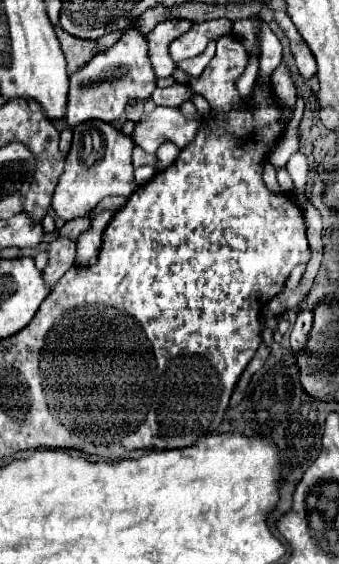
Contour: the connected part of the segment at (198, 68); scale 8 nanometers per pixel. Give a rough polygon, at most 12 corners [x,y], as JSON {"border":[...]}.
{"border":[[211,40],[205,52],[195,59],[175,63],[177,69],[199,77],[216,52]]}

